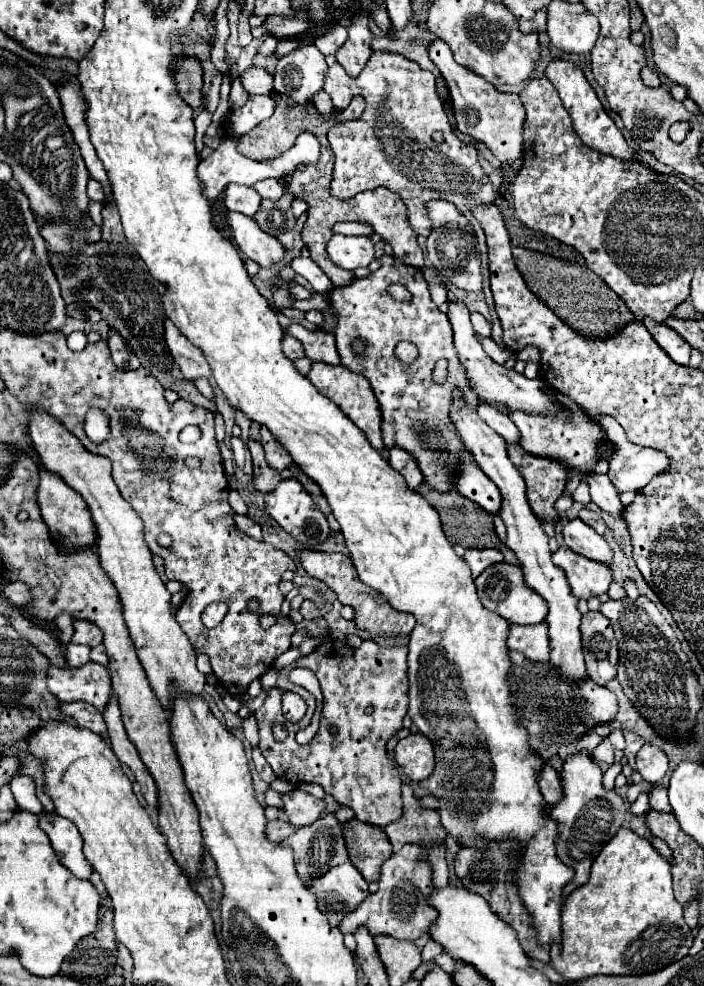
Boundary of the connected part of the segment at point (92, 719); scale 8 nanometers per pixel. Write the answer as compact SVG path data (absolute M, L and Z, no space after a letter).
M62 703L62 711L66 715L72 715L80 727L86 727L102 737L108 737L106 723L102 719L102 713L96 707L86 703Z

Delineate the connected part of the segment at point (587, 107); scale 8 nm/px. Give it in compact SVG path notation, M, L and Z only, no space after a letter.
M556 59L548 65L546 69L546 77L552 81L552 85L556 87L556 91L560 93L560 99L564 103L564 107L568 109L570 117L572 117L572 123L574 123L574 129L576 133L580 135L582 143L600 151L600 153L606 153L606 155L612 155L616 159L624 159L624 161L638 161L638 153L634 149L630 149L630 145L626 143L624 135L620 133L620 129L614 125L614 121L608 117L608 113L604 111L600 99L596 97L592 85L586 81L582 69L570 61L562 61L562 59Z

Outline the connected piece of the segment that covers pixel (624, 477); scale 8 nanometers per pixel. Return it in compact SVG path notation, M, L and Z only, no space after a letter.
M600 415L598 417L598 423L606 429L606 437L616 445L616 453L614 457L610 459L610 471L608 471L608 477L610 481L616 485L618 493L624 493L624 491L638 491L642 489L644 485L648 485L648 479L668 471L670 467L670 459L668 455L664 455L662 451L656 451L652 447L640 447L640 445L634 445L626 439L624 435L624 429L620 427L618 421L614 421L610 415Z

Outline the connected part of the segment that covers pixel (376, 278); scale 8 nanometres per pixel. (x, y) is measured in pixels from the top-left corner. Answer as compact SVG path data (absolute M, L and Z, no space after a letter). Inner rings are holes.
M392 255L380 257L382 267L364 279L354 279L344 287L336 287L330 291L328 299L338 315L336 327L336 347L342 359L342 365L350 371L362 373L378 399L382 413L382 439L384 447L400 447L410 453L424 481L436 491L452 491L456 489L456 465L462 459L470 459L476 463L474 455L464 447L460 435L456 435L456 427L448 419L448 411L452 407L454 393L460 393L468 407L478 407L480 397L472 391L472 383L466 379L464 367L460 367L460 359L456 359L456 347L452 345L452 327L448 323L446 313L442 313L428 291L428 283L420 269L408 267L400 263ZM388 279L394 279L412 293L408 303L394 301L388 293ZM360 337L366 341L366 351L362 357L356 357L350 343ZM400 341L410 341L418 347L418 359L410 365L396 361L394 347ZM438 359L448 361L448 377L444 385L436 385L432 381L432 369Z

